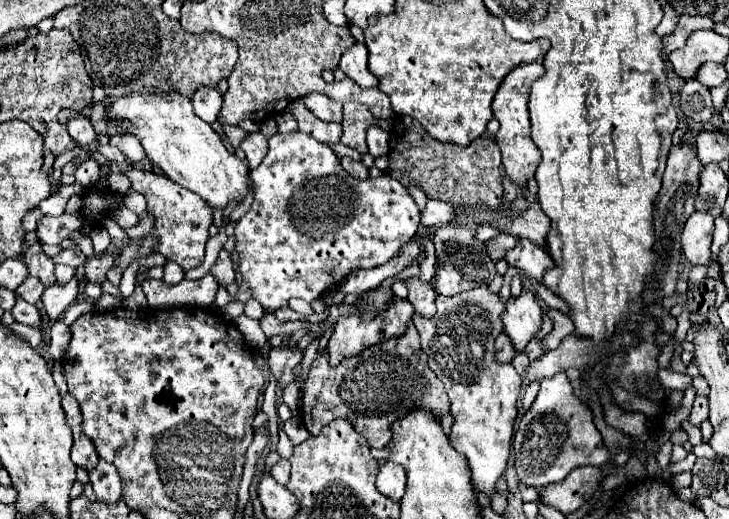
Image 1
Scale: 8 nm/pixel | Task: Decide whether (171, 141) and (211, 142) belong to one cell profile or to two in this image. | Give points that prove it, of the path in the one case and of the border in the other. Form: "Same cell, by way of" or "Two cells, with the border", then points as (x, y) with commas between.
Same cell, by way of (210, 149)

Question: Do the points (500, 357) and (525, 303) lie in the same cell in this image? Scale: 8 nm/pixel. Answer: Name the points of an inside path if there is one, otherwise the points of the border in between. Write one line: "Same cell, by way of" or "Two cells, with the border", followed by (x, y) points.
Two cells, with the border (504, 332), (509, 336), (509, 339), (511, 339), (512, 346), (515, 347), (515, 349), (519, 352)

